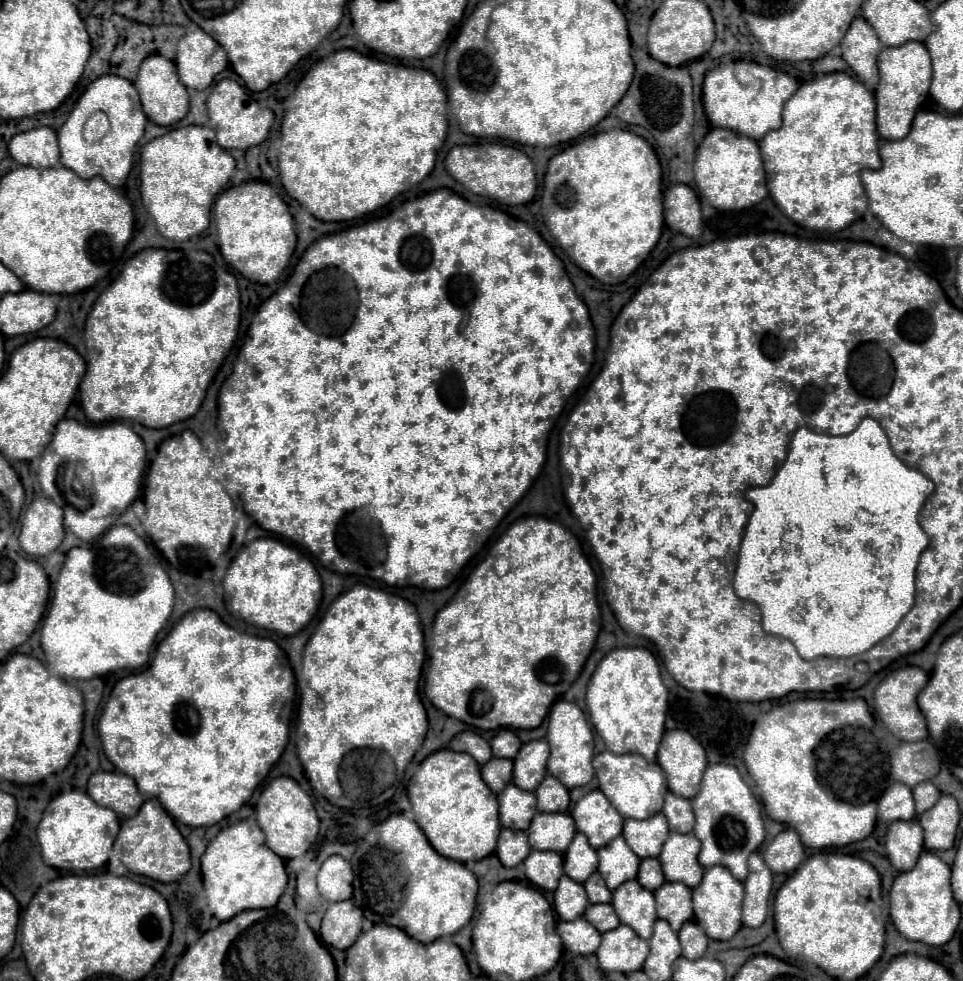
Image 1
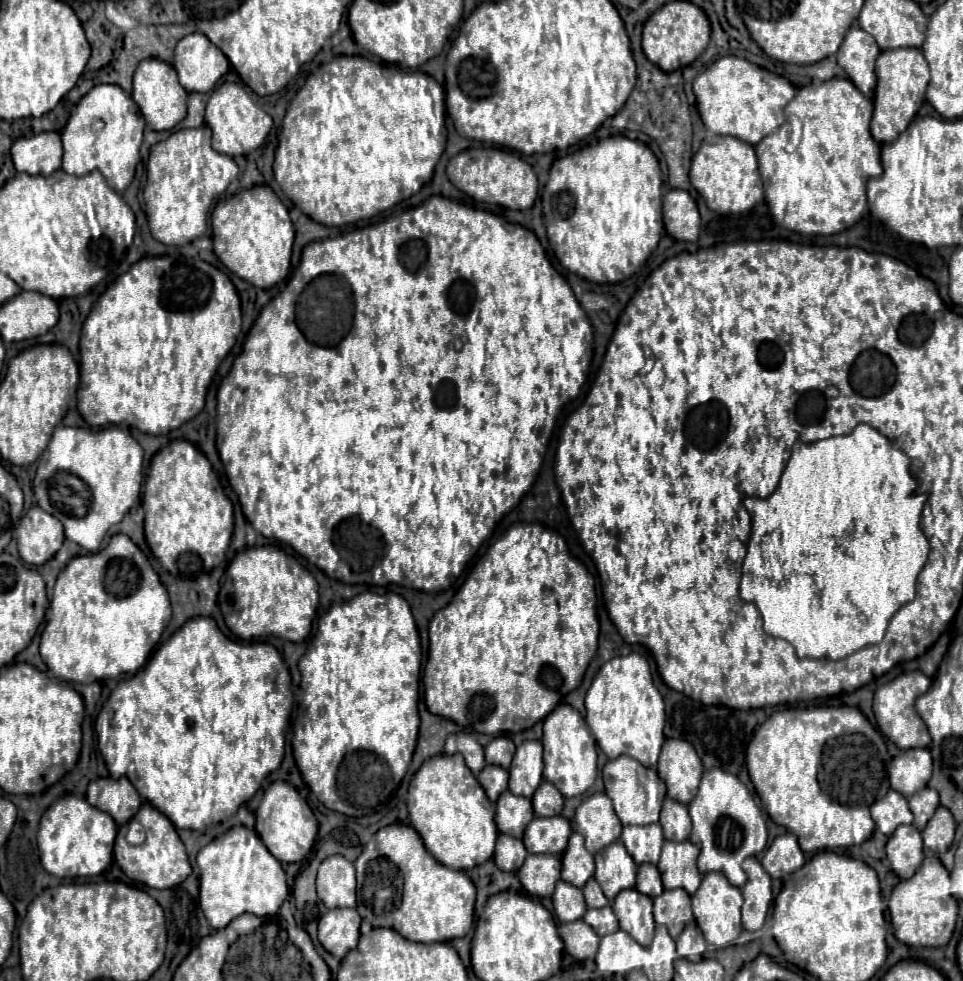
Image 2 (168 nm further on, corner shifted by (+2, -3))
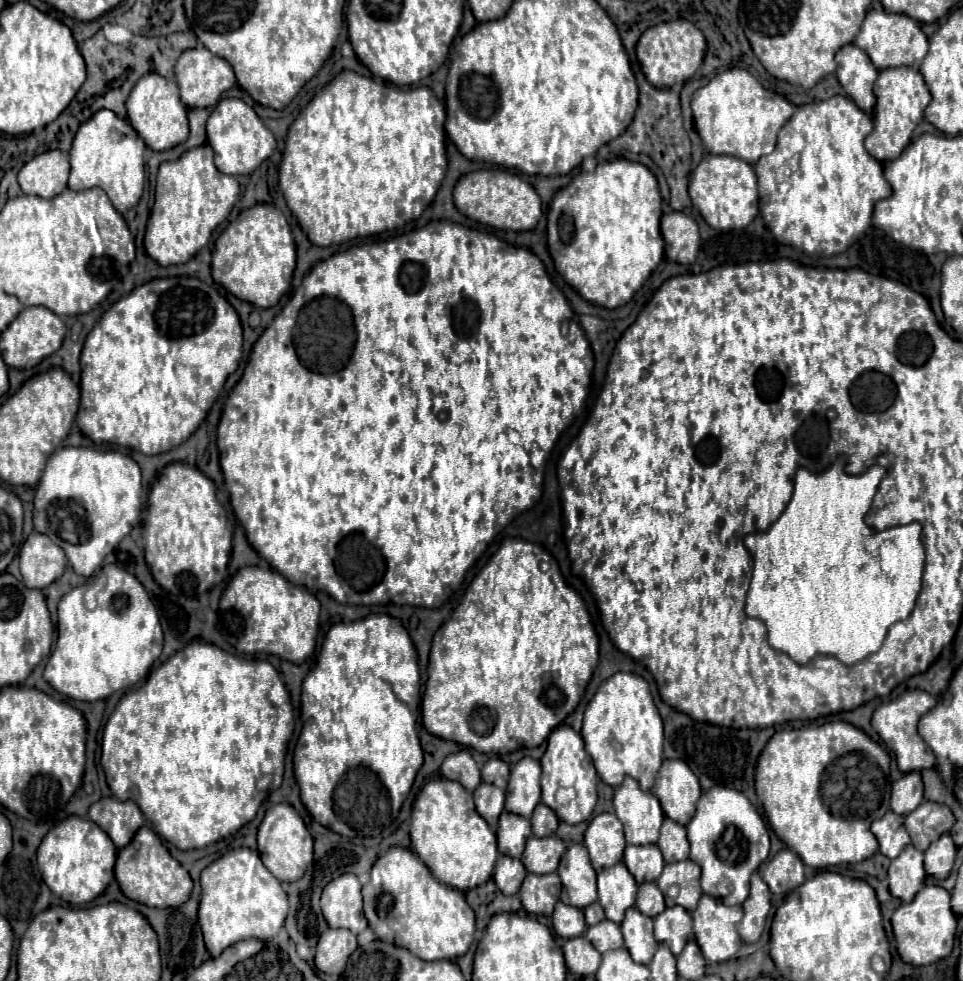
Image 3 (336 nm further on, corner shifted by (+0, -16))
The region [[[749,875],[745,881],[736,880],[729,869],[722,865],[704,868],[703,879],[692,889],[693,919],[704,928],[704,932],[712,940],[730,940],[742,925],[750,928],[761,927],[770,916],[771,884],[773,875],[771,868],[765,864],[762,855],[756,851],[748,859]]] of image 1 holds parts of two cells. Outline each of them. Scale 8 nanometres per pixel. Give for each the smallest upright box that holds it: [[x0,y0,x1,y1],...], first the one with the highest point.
[[742,851,773,928],[692,865,743,941]]

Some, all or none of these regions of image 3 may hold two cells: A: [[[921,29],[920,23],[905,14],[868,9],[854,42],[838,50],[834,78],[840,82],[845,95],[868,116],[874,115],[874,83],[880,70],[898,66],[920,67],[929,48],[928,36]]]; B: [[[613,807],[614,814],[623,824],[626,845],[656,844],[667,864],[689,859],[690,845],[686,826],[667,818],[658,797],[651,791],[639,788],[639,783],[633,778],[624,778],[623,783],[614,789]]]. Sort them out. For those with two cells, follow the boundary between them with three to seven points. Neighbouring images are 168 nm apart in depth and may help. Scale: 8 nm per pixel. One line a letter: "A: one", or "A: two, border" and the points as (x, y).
A: two, border (852, 43), (866, 54), (878, 71)
B: two, border (666, 817), (659, 828), (656, 843)

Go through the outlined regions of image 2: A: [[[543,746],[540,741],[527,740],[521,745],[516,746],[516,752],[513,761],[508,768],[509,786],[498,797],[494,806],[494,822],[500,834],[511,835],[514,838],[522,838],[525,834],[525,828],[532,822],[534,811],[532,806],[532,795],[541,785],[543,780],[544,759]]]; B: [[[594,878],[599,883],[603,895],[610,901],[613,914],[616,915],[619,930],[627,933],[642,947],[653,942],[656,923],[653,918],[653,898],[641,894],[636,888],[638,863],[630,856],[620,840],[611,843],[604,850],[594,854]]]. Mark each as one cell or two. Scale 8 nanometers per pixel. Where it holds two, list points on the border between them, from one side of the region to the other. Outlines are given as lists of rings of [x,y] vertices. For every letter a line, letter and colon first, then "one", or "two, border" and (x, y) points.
A: two, border (508, 791), (520, 796), (531, 800)
B: two, border (635, 888), (623, 889), (611, 903)

